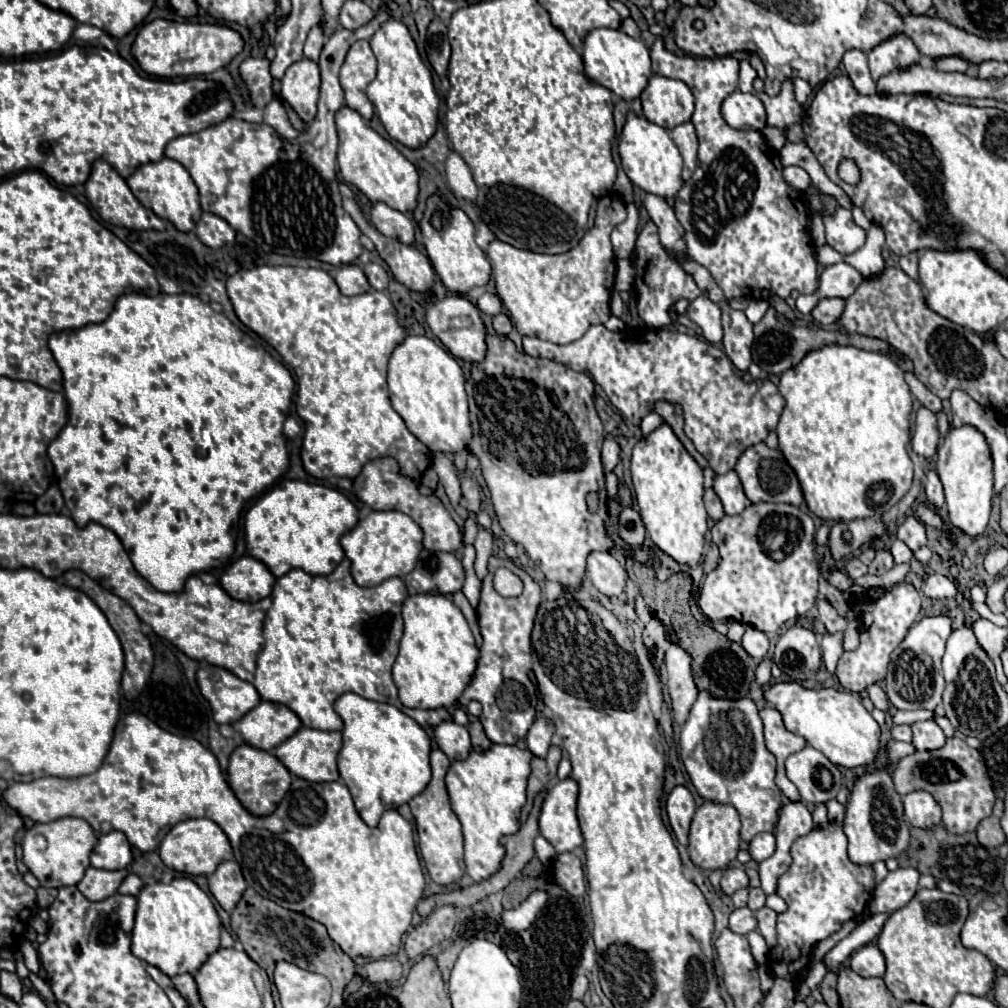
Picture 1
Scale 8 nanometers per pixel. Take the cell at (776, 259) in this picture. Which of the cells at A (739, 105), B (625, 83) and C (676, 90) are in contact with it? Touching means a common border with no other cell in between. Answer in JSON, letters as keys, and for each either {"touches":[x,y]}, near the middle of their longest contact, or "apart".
{"A":{"touches":[728,123]},"B":{"touches":[650,59]},"C":{"touches":[687,87]}}

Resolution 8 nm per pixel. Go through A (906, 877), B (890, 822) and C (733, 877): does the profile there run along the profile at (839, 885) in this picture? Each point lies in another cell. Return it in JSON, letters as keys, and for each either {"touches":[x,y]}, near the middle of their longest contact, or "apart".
{"A":{"touches":[871,896]},"B":{"touches":[847,852]},"C":"apart"}

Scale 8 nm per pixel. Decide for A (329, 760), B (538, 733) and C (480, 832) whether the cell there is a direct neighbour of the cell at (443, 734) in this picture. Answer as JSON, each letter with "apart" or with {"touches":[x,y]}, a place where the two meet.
{"A":"apart","B":"apart","C":{"touches":[462,759]}}

